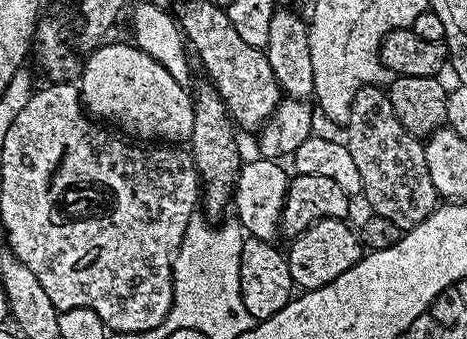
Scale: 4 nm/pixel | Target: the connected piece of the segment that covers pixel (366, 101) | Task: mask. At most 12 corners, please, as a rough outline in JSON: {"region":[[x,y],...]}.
{"region":[[357,90],[345,129],[361,197],[400,232],[440,199],[389,93]]}

